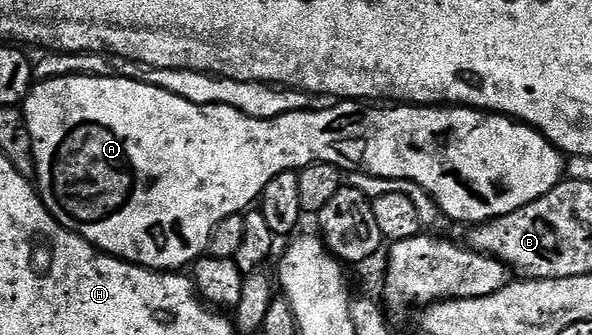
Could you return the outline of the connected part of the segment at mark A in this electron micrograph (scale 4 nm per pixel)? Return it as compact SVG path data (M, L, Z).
M72 74L70 76L53 76L49 80L39 80L27 94L27 99L23 101L21 107L27 125L29 126L29 134L33 138L33 154L35 155L35 171L37 173L37 191L43 197L44 206L53 214L53 218L61 226L65 226L71 232L77 233L79 236L85 237L94 248L98 248L100 252L108 252L110 256L115 256L119 260L127 260L130 264L140 264L142 268L154 268L156 270L183 270L186 266L194 265L195 261L200 259L207 252L209 246L209 238L213 234L213 230L217 226L217 222L221 222L230 216L238 216L246 213L262 197L265 186L269 186L269 182L273 182L273 178L277 178L277 174L285 174L286 172L298 172L299 169L315 164L317 162L325 162L332 164L344 170L352 168L355 172L363 172L367 176L378 176L381 180L389 180L398 182L398 180L412 180L419 188L424 188L429 195L435 199L435 204L448 216L451 220L456 220L459 224L467 224L466 226L474 226L484 224L490 220L501 218L505 214L513 214L513 210L521 210L525 206L529 206L529 202L537 202L537 198L541 198L545 194L549 194L549 190L553 190L553 186L557 186L560 180L565 176L565 156L560 152L554 144L551 144L546 138L540 134L536 128L530 128L528 124L524 124L517 120L512 120L510 116L501 116L493 112L485 112L478 108L468 108L466 106L368 106L363 102L339 102L336 108L323 108L320 112L316 110L304 110L302 112L290 112L289 114L281 114L277 118L269 118L268 120L258 120L257 118L249 118L245 114L241 114L241 110L233 110L233 106L221 106L220 104L198 104L197 102L189 102L185 98L181 98L177 94L173 94L169 90L161 90L157 86L149 86L140 80L130 80L118 74L108 74L106 76L80 76Z

